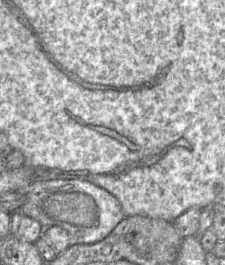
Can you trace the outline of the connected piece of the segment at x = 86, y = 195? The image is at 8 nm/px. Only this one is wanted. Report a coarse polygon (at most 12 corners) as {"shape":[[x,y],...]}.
{"shape":[[77,178],[35,180],[16,211],[61,227],[70,246],[125,217],[114,195]]}

